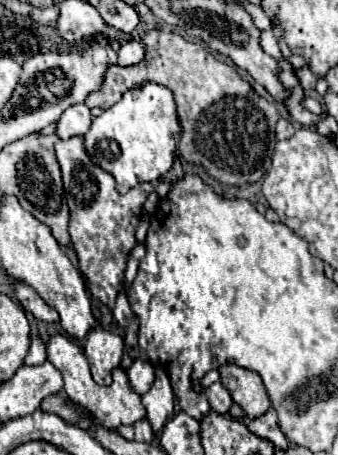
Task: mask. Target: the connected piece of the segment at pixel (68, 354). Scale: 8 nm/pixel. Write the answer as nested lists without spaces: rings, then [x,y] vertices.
[[[52,334],[50,340],[46,342],[46,360],[52,362],[64,378],[64,392],[68,394],[68,398],[72,398],[74,402],[82,404],[88,412],[92,412],[106,428],[116,430],[120,424],[134,424],[140,418],[146,416],[146,410],[140,402],[140,396],[130,388],[128,376],[122,368],[116,368],[112,372],[112,384],[110,386],[98,386],[92,376],[90,376],[90,368],[88,368],[88,360],[82,352],[82,348],[68,336],[64,334]]]

